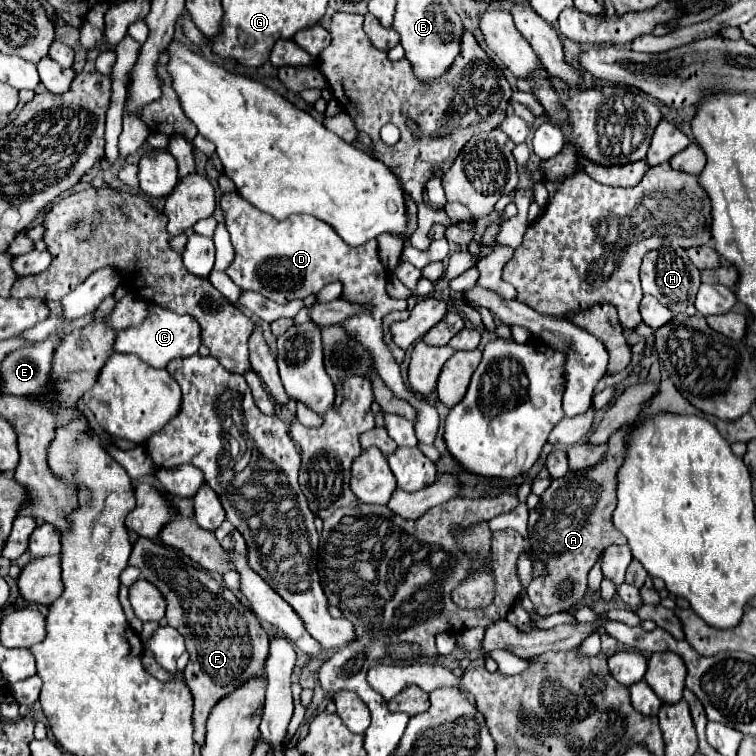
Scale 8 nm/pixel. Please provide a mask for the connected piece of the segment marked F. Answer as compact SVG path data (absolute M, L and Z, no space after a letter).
M139 537L133 545L129 565L143 571L141 577L151 581L163 593L167 601L167 623L185 637L191 659L183 677L195 701L193 737L199 745L203 745L205 721L211 707L249 677L263 673L263 663L269 653L269 637L255 613L247 609L233 591L225 589L209 573L185 565L181 557L177 557L175 549L159 541Z

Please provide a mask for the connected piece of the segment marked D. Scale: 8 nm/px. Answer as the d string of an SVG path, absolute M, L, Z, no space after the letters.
M237 193L223 195L221 209L235 249L235 259L225 273L241 289L257 291L275 303L289 303L293 299L305 299L307 295L319 293L331 281L339 281L343 285L341 297L345 301L355 305L367 305L365 311L359 311L349 319L345 319L341 327L347 331L349 337L359 341L359 345L363 345L369 351L371 365L375 365L375 371L385 381L385 385L395 393L395 397L411 401L411 405L419 411L415 421L417 439L419 443L433 445L439 427L437 411L427 401L415 399L415 393L403 385L399 365L383 341L383 317L391 311L407 309L407 301L393 299L387 295L389 273L379 257L377 241L371 239L361 247L349 247L325 221L319 221L311 215L291 215L285 221L277 221L271 215L249 205Z

